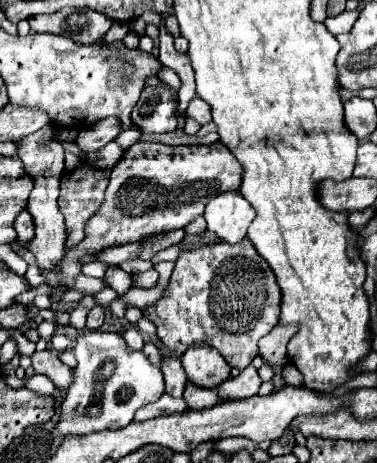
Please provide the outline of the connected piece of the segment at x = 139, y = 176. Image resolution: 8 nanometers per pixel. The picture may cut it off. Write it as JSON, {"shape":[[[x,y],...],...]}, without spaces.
{"shape":[[[135,143],[111,169],[105,199],[95,215],[87,221],[85,239],[61,259],[61,277],[73,279],[81,275],[81,259],[113,245],[143,241],[147,237],[183,229],[197,219],[205,205],[219,193],[239,189],[241,165],[227,145],[161,145]]]}

